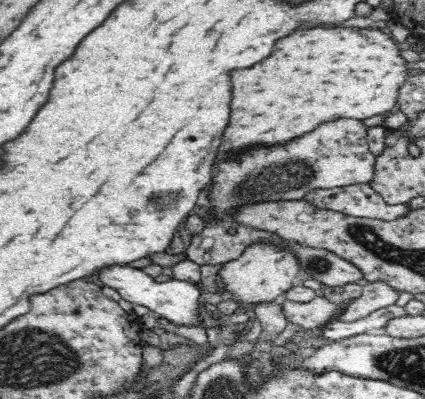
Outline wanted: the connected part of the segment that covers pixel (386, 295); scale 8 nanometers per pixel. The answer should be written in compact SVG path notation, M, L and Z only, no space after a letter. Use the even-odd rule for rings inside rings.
M374 282L363 287L363 293L358 298L350 299L349 307L341 311L335 320L355 321L369 316L377 309L395 307L399 294L385 282Z

